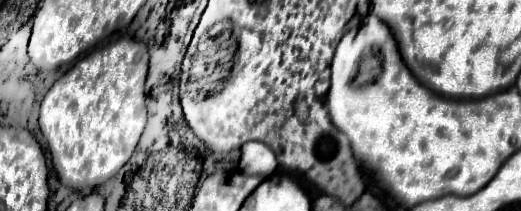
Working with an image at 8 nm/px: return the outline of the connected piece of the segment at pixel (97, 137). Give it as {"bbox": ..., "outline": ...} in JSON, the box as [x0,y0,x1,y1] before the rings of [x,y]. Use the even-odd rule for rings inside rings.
{"bbox":[38,37,146,189],"outline":[[[123,37],[76,61],[74,67],[52,85],[40,105],[38,121],[62,185],[70,189],[94,189],[124,167],[146,125],[146,73],[146,45],[132,37]]]}

